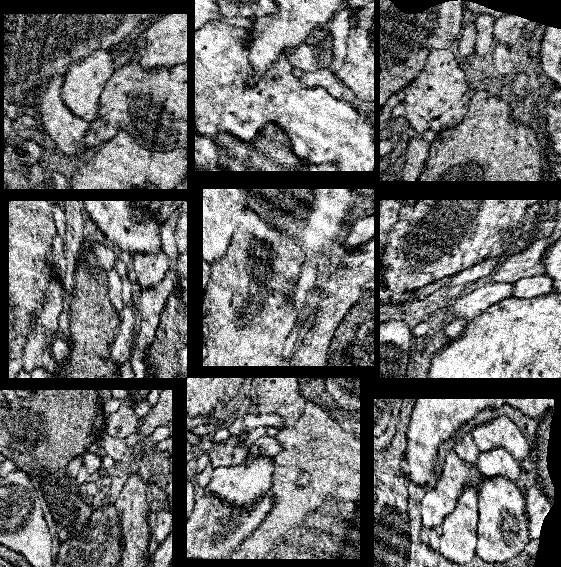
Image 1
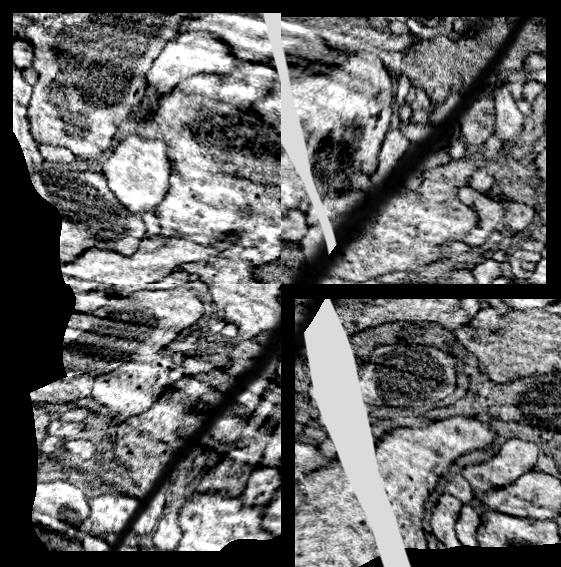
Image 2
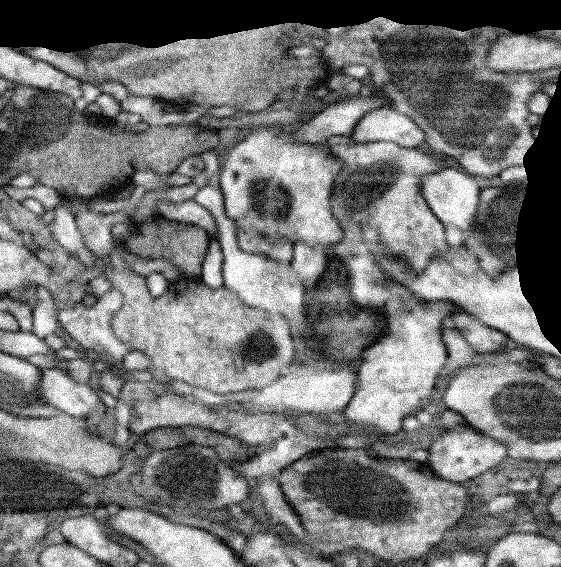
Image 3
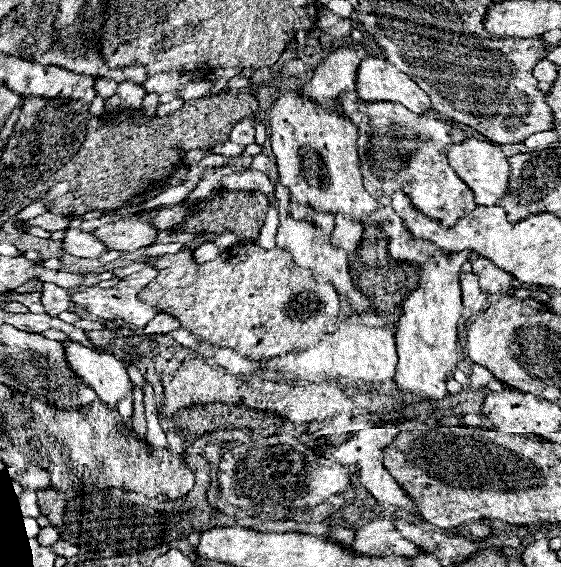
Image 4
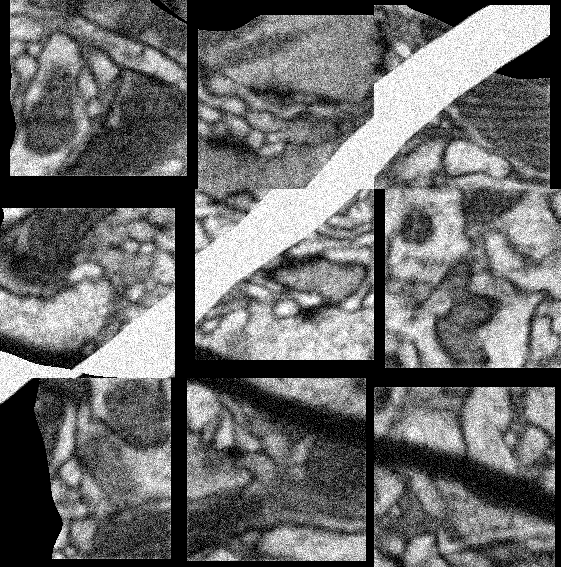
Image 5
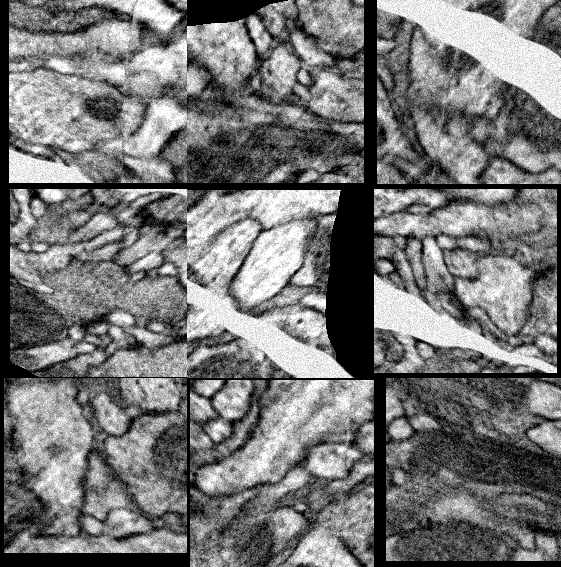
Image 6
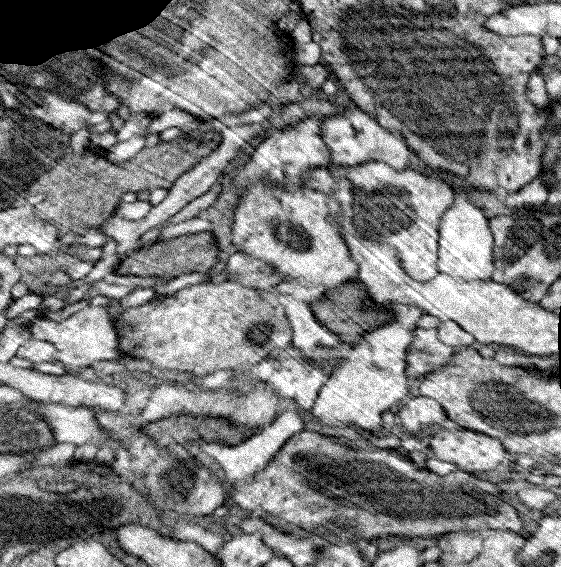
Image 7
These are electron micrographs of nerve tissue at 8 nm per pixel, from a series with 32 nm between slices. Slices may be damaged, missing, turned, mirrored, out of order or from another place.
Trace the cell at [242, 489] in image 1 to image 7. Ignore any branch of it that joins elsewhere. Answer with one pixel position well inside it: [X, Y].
[74, 426]

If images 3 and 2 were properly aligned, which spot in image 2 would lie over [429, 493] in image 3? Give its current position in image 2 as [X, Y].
[154, 422]

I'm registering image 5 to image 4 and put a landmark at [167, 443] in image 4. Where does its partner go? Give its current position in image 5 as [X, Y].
[261, 447]

